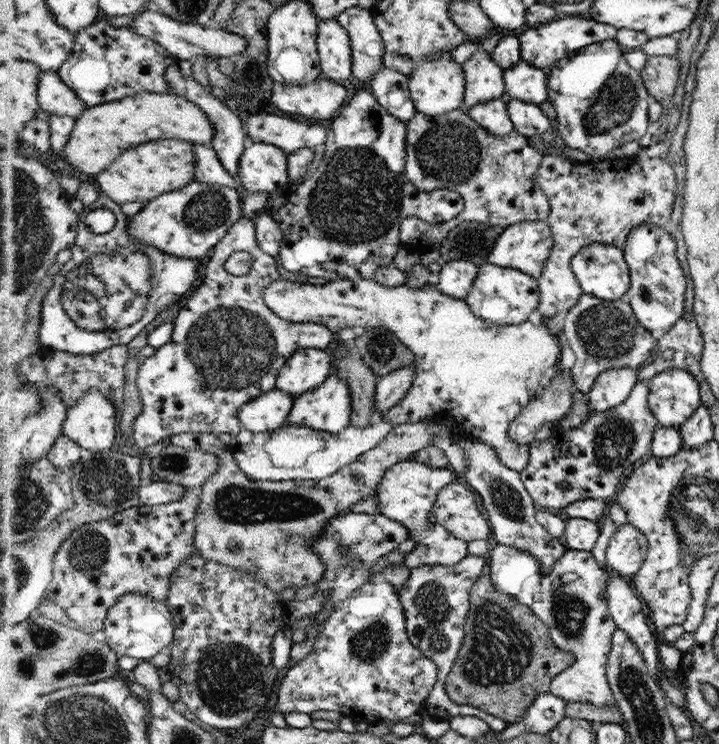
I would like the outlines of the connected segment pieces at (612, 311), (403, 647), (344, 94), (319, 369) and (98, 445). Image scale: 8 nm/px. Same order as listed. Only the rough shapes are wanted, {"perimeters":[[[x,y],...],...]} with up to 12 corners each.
{"perimeters":[[[586,292],[561,338],[576,390],[657,350],[631,306]],[[392,583],[338,602],[276,710],[421,714],[439,676]],[[331,79],[273,82],[276,109],[328,123],[349,98]],[[306,348],[279,371],[276,389],[297,396],[323,385],[334,362]],[[102,390],[71,408],[64,435],[85,449],[118,440],[119,410]]]}

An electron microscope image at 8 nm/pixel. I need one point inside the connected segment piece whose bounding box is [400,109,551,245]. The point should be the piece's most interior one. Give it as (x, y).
(493, 175)

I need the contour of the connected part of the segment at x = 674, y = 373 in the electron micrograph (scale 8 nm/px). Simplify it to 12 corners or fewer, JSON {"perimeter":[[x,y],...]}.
{"perimeter":[[664,370],[648,384],[659,426],[679,428],[702,406],[688,370]]}

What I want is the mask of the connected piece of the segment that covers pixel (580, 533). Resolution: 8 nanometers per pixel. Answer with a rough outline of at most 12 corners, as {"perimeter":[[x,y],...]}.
{"perimeter":[[568,518],[562,542],[568,549],[591,551],[601,522]]}

